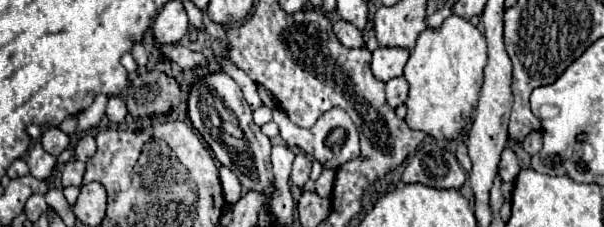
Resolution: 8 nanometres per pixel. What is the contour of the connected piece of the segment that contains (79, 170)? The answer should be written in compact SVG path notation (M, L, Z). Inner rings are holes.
M71 158L65 164L65 168L63 168L63 180L61 180L63 188L67 188L67 186L81 186L83 174L85 174L85 164L75 160L75 158Z

